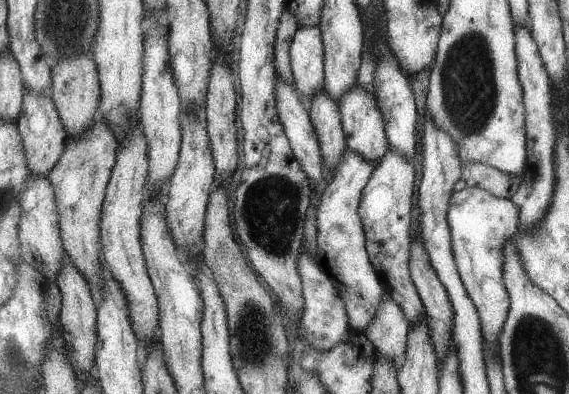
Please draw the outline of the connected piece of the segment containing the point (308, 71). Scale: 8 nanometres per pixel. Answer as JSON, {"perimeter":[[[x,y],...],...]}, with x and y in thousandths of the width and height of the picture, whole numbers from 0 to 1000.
{"perimeter":[[[525,66],[506,124],[518,221],[540,249],[568,231],[568,114],[559,66]]]}

